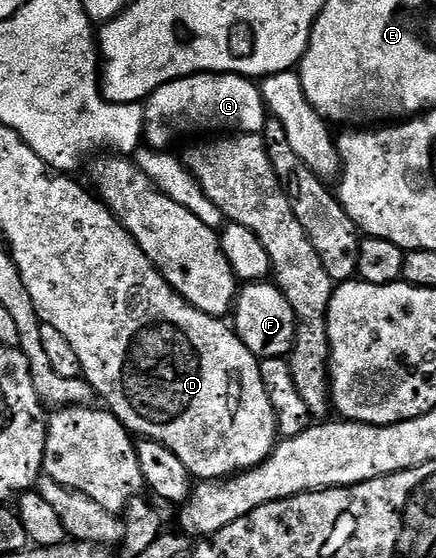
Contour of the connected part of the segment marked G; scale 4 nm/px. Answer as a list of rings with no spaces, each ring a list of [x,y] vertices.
[[[198,73],[164,83],[155,89],[145,103],[144,142],[153,149],[168,148],[168,143],[176,135],[185,135],[188,131],[213,131],[209,133],[240,133],[242,135],[261,135],[267,122],[267,108],[261,96],[260,86],[244,75],[228,73]]]

